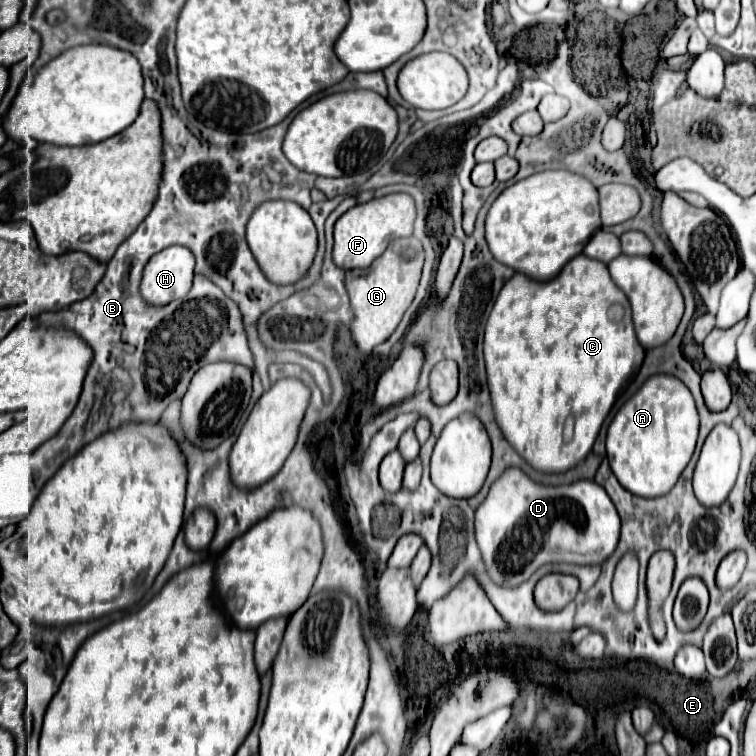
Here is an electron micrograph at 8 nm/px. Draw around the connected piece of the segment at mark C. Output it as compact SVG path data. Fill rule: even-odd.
M579 254L549 282L537 282L523 274L515 274L505 282L485 326L483 354L495 420L505 440L509 440L517 454L535 470L567 472L591 452L599 428L615 402L617 390L639 370L645 350L637 342L629 302L613 284L607 266ZM613 304L625 308L623 322L613 322L609 318L609 308Z

